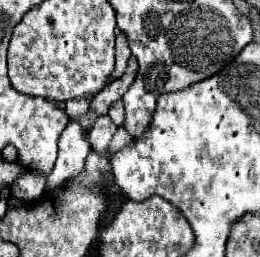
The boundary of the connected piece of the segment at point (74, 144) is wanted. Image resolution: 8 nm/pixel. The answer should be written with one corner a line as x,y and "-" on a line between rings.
70,120
58,140
58,160
52,168
52,172
48,174
46,192
52,192
52,190
64,186
76,174
80,174
88,152
90,152
90,142
88,142
86,130
76,120

